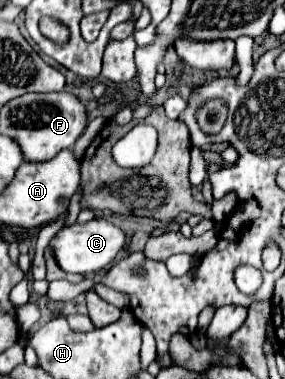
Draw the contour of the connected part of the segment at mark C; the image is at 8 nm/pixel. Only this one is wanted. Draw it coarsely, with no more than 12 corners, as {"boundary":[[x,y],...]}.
{"boundary":[[104,219],[62,227],[50,251],[66,273],[112,263],[126,235]]}

